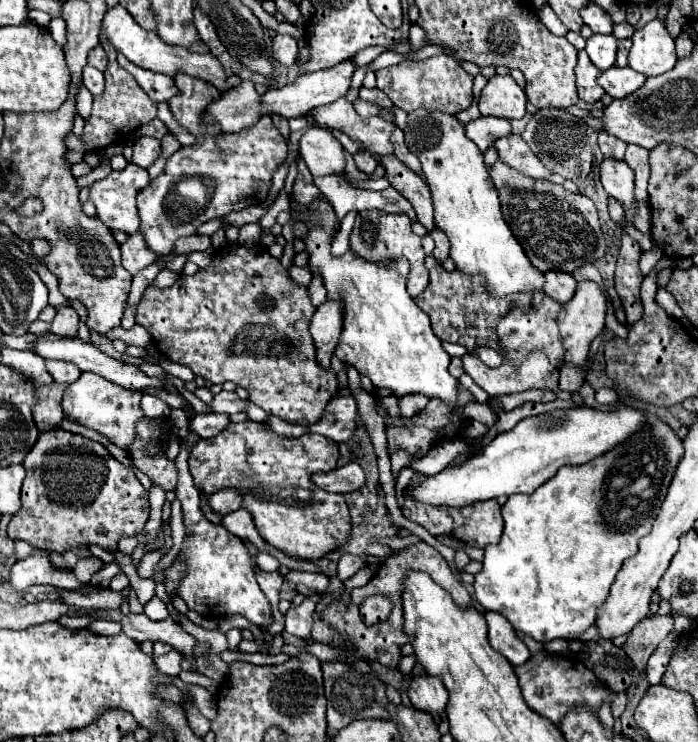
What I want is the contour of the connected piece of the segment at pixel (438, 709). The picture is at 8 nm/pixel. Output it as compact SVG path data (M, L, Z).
M430 675L416 677L408 687L408 697L412 701L412 707L432 715L442 715L448 703L446 687L442 681L438 681L438 677Z

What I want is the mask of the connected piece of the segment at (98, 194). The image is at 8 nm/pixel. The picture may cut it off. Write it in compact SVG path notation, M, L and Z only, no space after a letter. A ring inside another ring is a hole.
M128 163L126 169L122 171L112 171L108 177L96 181L90 185L90 197L88 201L94 203L96 207L96 217L110 229L110 231L124 231L126 235L132 235L140 227L140 217L136 209L136 195L140 189L144 189L150 183L146 169Z

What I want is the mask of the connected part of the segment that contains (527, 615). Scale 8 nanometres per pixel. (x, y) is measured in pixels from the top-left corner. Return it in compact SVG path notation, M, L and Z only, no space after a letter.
M648 411L644 413L650 417L652 429L634 437L634 441L626 441L626 445L612 449L606 457L596 457L586 465L558 469L552 479L530 495L510 495L502 507L502 539L496 545L486 545L484 569L474 577L476 601L486 611L504 615L516 631L530 635L540 643L578 637L596 623L598 609L604 605L624 559L634 557L638 553L640 537L650 533L678 465L678 457L682 457L682 441L672 427Z

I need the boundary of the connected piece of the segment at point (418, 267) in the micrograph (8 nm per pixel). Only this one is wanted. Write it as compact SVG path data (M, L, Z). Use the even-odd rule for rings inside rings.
M368 209L368 211L360 211L354 223L354 231L350 235L350 247L356 255L360 255L366 261L372 263L386 263L390 259L398 259L404 257L410 263L410 275L408 275L408 293L410 297L418 297L424 293L424 289L428 287L428 269L424 267L424 247L422 247L422 239L412 231L410 227L410 219L406 215L390 215L378 209Z

